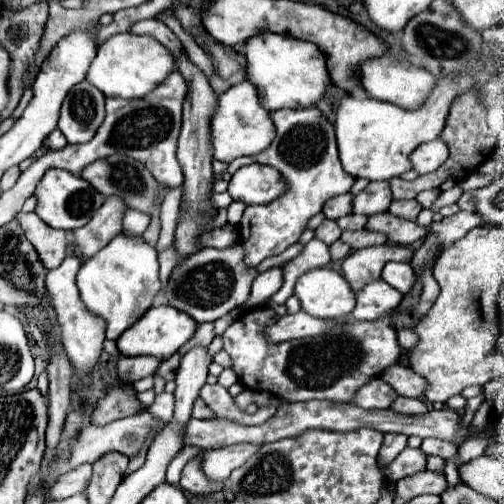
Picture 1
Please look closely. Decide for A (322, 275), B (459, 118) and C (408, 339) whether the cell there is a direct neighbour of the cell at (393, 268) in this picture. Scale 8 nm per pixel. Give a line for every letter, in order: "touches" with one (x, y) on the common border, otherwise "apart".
A: apart
B: apart
C: apart

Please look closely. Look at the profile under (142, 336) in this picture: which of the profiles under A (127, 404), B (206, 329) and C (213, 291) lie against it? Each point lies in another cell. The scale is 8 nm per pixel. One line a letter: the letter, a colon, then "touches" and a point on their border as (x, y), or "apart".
A: apart
B: touches (189, 340)
C: touches (182, 312)

